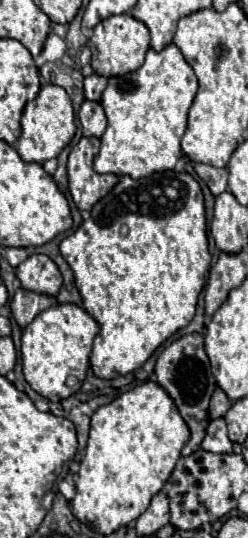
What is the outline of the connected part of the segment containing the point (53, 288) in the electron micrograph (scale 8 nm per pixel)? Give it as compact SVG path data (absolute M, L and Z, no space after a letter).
M30 255L16 267L16 277L24 289L50 297L54 297L62 285L62 275L56 263L46 255Z

